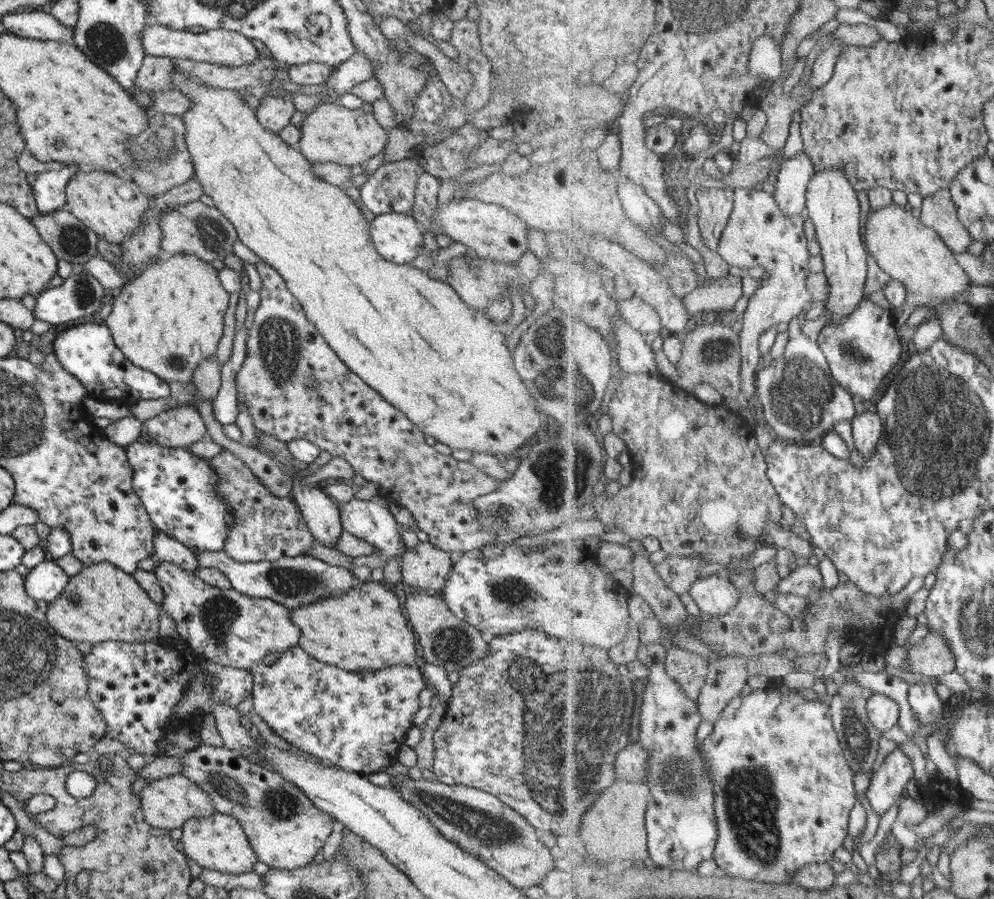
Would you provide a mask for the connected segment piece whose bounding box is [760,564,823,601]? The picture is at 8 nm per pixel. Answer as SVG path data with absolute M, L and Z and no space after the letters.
M811 564L792 567L790 573L781 578L781 582L768 595L760 596L764 601L774 599L779 593L791 593L801 596L811 596L823 588L823 578L818 566Z

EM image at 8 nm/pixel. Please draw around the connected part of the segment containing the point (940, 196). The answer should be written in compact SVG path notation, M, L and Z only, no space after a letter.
M941 190L936 195L925 197L920 220L923 224L936 229L954 253L965 252L971 240L974 240L972 233L958 216L950 190Z

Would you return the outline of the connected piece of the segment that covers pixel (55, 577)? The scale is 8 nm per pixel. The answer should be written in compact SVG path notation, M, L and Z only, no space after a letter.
M46 558L28 569L24 576L24 589L31 598L50 603L61 594L68 579L59 564Z

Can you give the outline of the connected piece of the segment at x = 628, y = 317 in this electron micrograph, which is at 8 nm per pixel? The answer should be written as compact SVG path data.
M643 297L623 298L620 312L627 323L646 336L656 335L663 327L660 314Z

